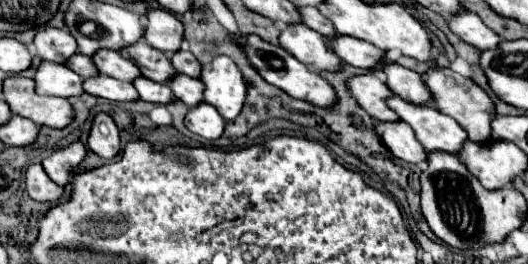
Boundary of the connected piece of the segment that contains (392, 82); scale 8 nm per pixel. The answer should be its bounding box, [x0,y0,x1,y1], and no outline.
[384,63,430,103]

